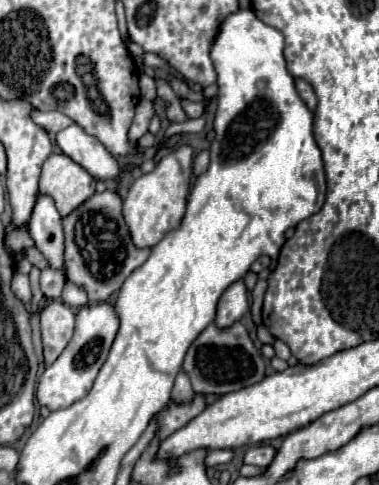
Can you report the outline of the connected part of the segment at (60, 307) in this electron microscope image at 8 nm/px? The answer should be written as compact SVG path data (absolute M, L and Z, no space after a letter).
M48 301L40 315L42 343L44 343L44 363L50 367L56 361L56 355L72 339L74 331L74 311L62 301Z

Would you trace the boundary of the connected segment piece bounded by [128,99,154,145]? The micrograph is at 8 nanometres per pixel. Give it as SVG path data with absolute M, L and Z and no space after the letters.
M142 99L138 103L138 111L136 111L136 117L134 117L132 127L130 127L130 133L128 133L132 145L136 145L140 141L140 137L144 133L148 133L148 125L150 125L150 119L152 117L154 117L154 103Z

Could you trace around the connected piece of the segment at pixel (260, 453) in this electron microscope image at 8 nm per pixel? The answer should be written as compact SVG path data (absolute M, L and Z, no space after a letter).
M258 445L258 447L250 447L244 455L244 463L250 463L250 465L258 465L258 467L268 467L272 463L276 455L276 449L272 445Z

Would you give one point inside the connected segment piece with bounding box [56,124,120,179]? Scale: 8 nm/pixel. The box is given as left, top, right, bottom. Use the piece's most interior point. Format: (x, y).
(74, 141)

